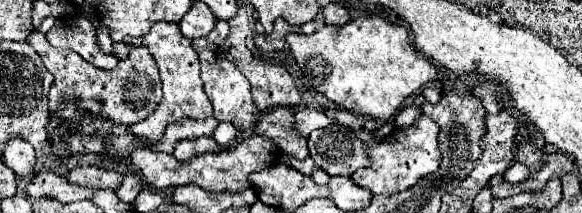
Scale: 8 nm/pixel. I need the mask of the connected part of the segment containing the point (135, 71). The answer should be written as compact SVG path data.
M31 32L31 36L27 40L37 50L45 68L55 78L51 84L51 90L49 90L49 110L51 112L55 112L59 108L63 98L77 96L77 98L81 98L81 106L87 112L105 116L105 118L113 120L115 124L131 126L131 124L145 120L149 114L153 114L161 102L159 72L157 72L153 56L143 46L133 48L131 54L125 60L119 60L119 64L113 70L101 70L101 68L95 68L89 62L85 62L77 52L55 48L55 46L47 44L45 34L41 34L41 32Z

